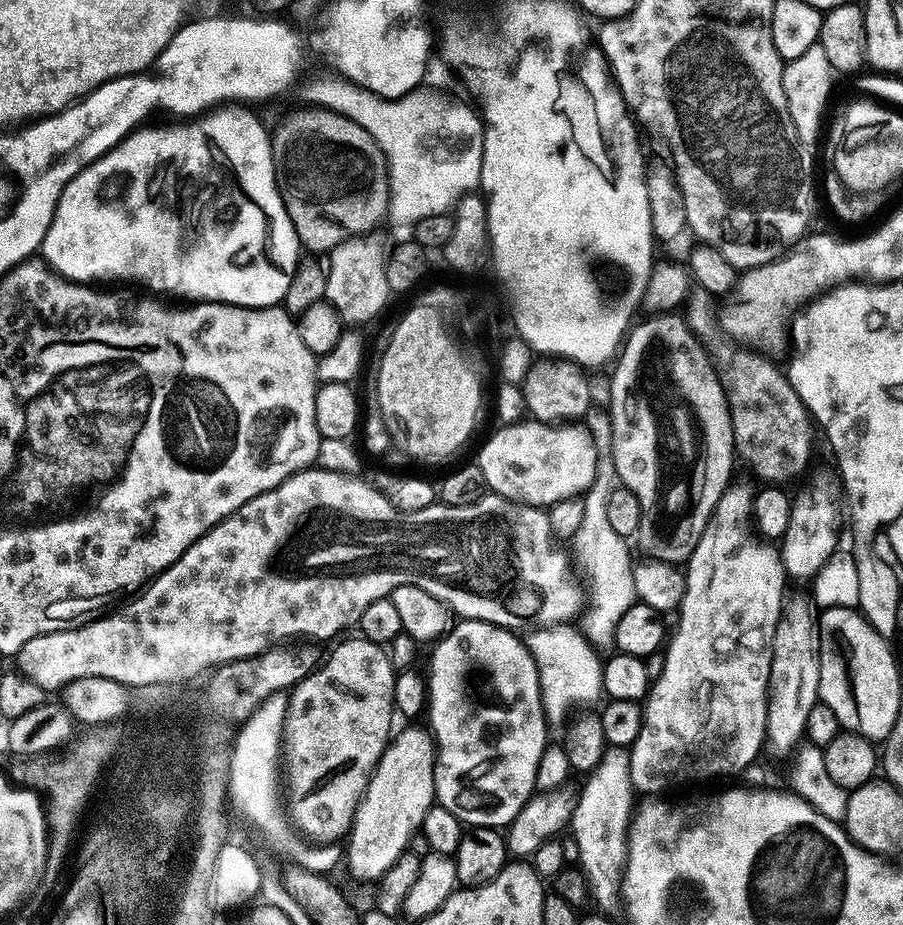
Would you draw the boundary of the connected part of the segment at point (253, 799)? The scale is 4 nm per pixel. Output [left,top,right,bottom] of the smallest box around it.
[227,691,341,874]

